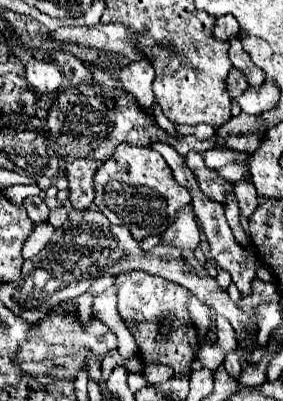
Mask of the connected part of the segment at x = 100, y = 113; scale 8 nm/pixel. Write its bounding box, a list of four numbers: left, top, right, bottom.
[48,84,216,210]

